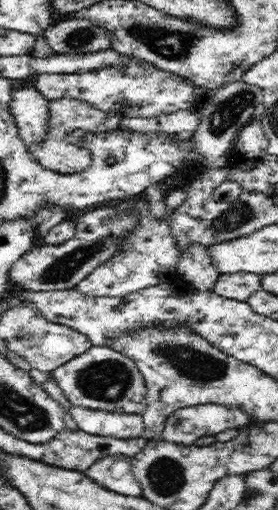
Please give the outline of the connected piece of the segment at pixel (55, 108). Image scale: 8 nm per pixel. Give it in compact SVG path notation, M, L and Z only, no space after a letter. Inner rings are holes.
M63 97L52 100L50 101L50 110L49 129L51 132L49 132L49 138L47 138L47 142L39 146L31 146L31 155L41 165L63 175L75 174L87 170L91 166L91 154L85 148L71 143L71 132L83 130L91 133L103 133L120 126L121 117L117 113L103 111L82 98Z

